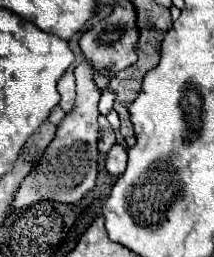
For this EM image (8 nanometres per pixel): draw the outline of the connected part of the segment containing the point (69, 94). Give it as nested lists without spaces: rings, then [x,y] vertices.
[[[66,72],[66,74],[60,78],[60,82],[58,82],[58,92],[60,92],[60,96],[62,96],[60,108],[62,108],[64,112],[70,112],[72,106],[74,106],[74,88],[76,88],[76,84],[74,84],[74,74],[72,74],[72,72]]]

